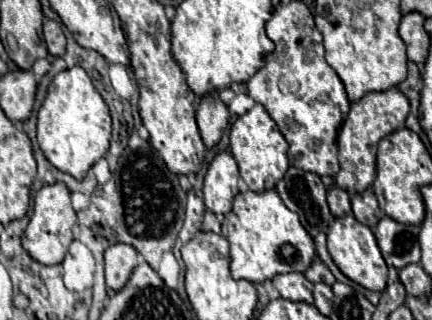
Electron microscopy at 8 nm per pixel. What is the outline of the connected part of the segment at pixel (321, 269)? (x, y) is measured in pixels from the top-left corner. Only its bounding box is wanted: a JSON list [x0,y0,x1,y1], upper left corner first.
[305,258,335,286]

